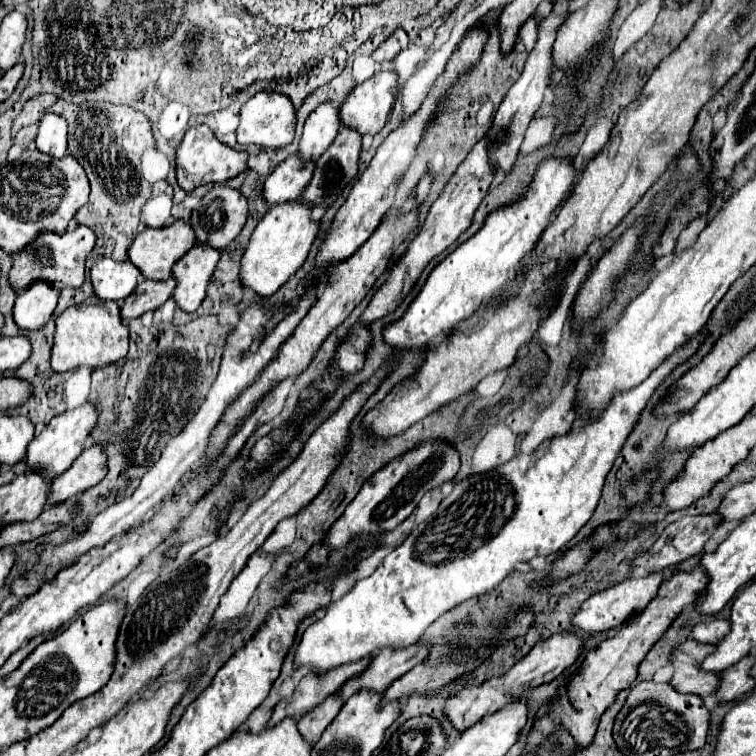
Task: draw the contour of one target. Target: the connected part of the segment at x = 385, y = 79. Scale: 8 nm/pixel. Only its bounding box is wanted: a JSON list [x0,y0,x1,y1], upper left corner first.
[341,70,399,134]

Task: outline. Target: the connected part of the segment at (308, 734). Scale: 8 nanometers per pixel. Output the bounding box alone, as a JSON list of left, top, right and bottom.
[299,696,343,744]

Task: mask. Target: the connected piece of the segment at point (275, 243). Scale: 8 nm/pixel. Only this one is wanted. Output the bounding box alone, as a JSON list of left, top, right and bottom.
[241,198,321,296]

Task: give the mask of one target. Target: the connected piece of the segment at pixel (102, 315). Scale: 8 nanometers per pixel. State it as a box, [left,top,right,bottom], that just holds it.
[51,300,129,372]

